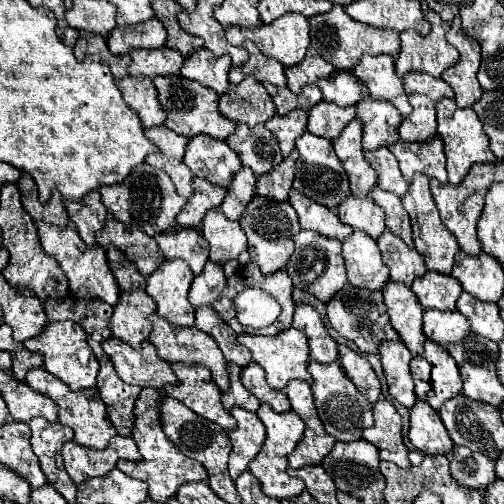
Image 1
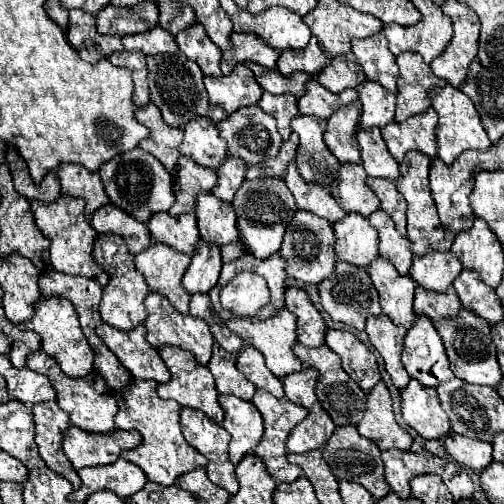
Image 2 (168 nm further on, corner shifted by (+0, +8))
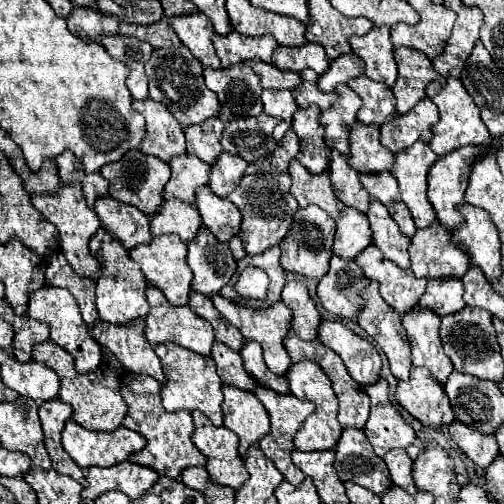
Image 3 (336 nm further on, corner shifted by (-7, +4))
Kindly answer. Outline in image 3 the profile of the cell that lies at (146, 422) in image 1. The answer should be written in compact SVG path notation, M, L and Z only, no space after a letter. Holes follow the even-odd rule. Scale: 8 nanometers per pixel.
M128 374L120 380L120 394L128 404L128 412L122 424L126 424L130 430L146 436L146 448L132 454L130 460L142 466L148 466L156 470L160 476L178 478L184 468L188 466L206 466L206 456L198 452L198 448L192 444L190 436L194 432L194 420L190 412L166 412L160 402L160 384L144 374Z

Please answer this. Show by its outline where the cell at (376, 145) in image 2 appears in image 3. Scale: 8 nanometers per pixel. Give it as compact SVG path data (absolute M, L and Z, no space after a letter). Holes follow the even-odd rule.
M356 122L352 126L352 132L350 132L350 164L358 170L358 172L390 172L392 166L394 166L394 156L392 152L388 152L382 144L380 144L380 132L378 132L378 126L376 124L362 124L362 122Z

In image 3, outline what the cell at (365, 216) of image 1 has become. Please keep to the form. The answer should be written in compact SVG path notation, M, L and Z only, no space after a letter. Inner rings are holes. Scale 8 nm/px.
M336 150L330 154L330 166L328 176L332 180L332 186L336 190L338 200L342 200L346 206L352 206L360 212L368 212L370 208L370 194L360 184L360 174L348 164L348 158Z

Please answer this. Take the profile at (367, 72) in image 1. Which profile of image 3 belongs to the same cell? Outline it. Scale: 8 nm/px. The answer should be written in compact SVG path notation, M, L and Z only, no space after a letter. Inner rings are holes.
M372 28L366 36L352 36L352 52L358 54L366 64L366 76L384 82L386 86L396 84L398 66L394 60L394 46L390 42L390 28Z

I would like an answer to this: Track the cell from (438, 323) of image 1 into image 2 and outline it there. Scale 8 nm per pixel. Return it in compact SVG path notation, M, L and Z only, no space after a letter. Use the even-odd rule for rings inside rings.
M449 286L449 292L425 292L425 288L415 290L415 312L429 316L433 322L455 316L459 308L459 296L453 286Z

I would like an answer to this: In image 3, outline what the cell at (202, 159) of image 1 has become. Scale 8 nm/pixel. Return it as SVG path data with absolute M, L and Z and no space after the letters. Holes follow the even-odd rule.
M220 118L206 120L204 124L196 124L192 128L184 128L188 152L208 164L214 164L222 154L222 144L220 144L222 130L224 122Z

